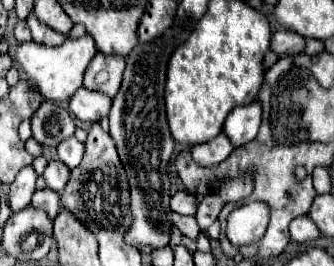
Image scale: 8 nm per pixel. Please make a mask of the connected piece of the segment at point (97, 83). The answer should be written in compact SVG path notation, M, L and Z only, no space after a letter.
M97 53L85 75L83 87L91 91L103 91L109 97L115 97L123 81L123 71L125 71L125 57Z

